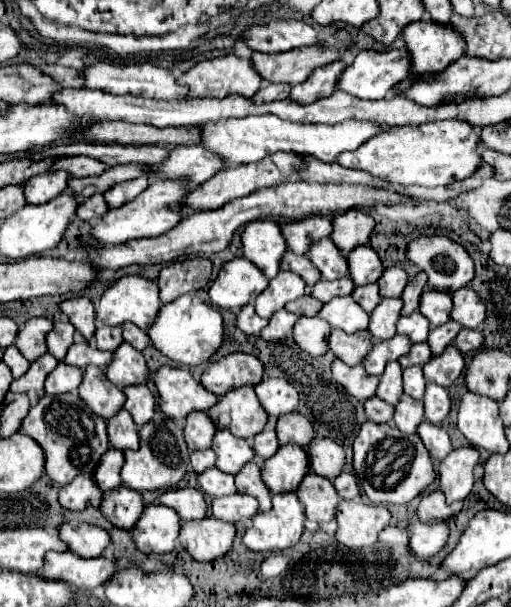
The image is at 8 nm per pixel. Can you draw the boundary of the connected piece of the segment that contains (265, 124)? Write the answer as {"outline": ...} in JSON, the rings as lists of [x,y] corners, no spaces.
{"outline":[[[264,114],[264,116],[246,116],[246,118],[236,118],[236,120],[220,120],[220,122],[202,124],[202,144],[208,150],[216,152],[228,166],[258,162],[264,156],[270,156],[278,151],[312,156],[322,162],[336,162],[338,154],[362,146],[362,142],[370,140],[374,134],[380,134],[382,130],[386,128],[378,126],[376,122],[350,120],[350,122],[326,126],[326,124],[286,122],[274,114]]]}

